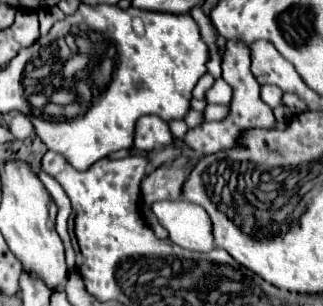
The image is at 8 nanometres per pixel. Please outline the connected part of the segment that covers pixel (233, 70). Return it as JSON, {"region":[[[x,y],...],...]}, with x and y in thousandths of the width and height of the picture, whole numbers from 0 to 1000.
{"region":[[[706,134],[700,141],[687,252],[724,291],[724,310],[712,330],[712,363],[687,395],[650,395],[650,402],[625,402],[601,422],[582,422],[576,467],[613,500],[669,500],[675,487],[706,487],[712,474],[724,474],[743,428],[786,422],[786,415],[836,422],[836,415],[848,415],[848,395],[854,395],[842,356],[805,324],[805,278],[799,278],[799,265],[786,265],[786,245],[774,232],[774,167],[743,134]]]}

